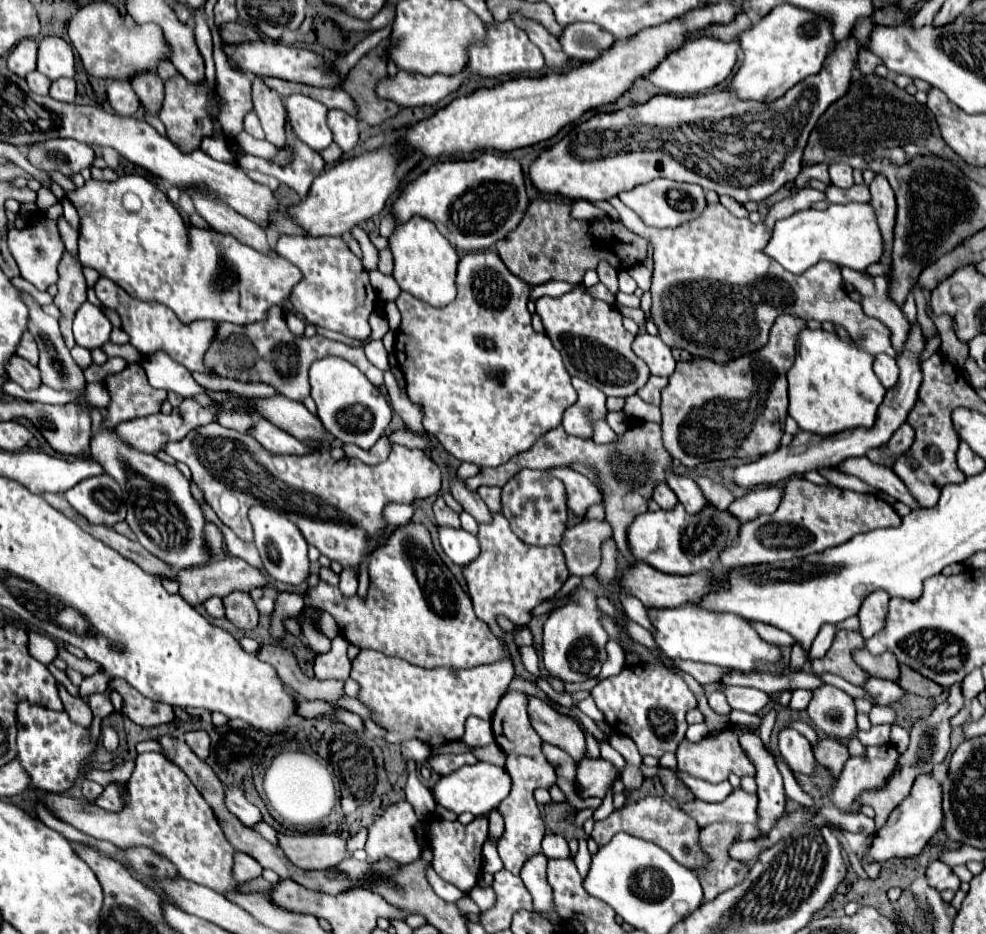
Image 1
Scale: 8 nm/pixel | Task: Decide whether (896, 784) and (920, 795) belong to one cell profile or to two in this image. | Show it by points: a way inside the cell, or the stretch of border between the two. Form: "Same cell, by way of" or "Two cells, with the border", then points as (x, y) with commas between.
Two cells, with the border (885, 823), (893, 809), (909, 795), (914, 782), (916, 782), (916, 778), (924, 774), (932, 774)

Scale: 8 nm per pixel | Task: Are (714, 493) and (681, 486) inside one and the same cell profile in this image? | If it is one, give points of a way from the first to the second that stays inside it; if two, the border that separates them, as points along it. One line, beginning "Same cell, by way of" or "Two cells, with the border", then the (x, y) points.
Two cells, with the border (694, 478), (695, 483), (697, 483), (699, 489), (701, 489), (701, 491), (704, 493), (705, 499), (708, 501), (708, 503)

